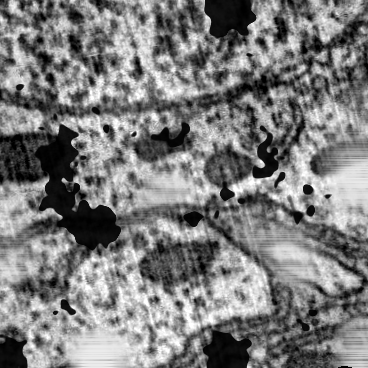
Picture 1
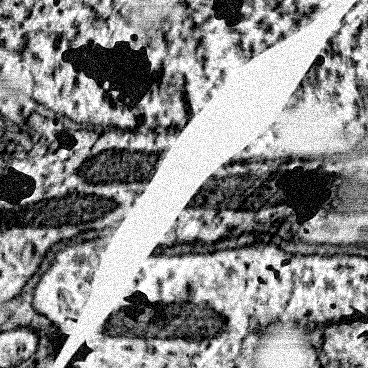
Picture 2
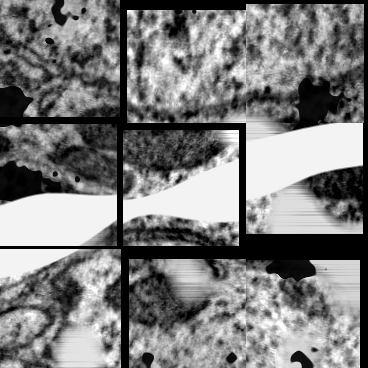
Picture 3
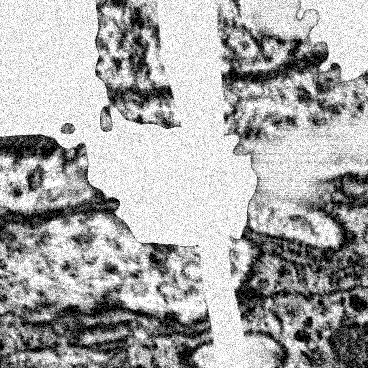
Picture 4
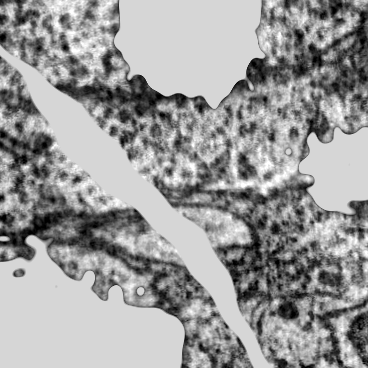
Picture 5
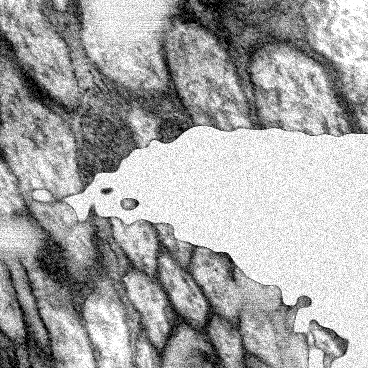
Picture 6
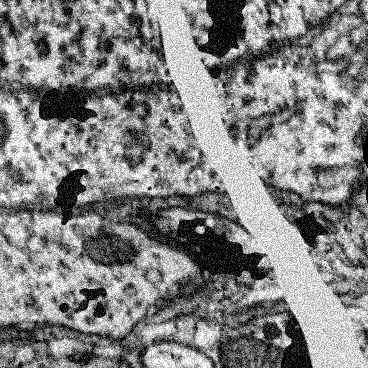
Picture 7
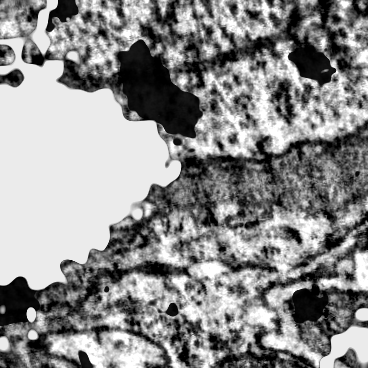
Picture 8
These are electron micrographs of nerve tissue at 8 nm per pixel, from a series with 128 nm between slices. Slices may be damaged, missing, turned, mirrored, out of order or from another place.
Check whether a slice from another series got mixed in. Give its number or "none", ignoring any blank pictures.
6

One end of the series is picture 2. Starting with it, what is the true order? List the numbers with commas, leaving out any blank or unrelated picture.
2, 3, 1, 7, 4, 5, 8

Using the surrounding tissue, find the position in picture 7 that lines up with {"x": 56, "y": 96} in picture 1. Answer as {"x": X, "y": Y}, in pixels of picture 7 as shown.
{"x": 20, "y": 78}

